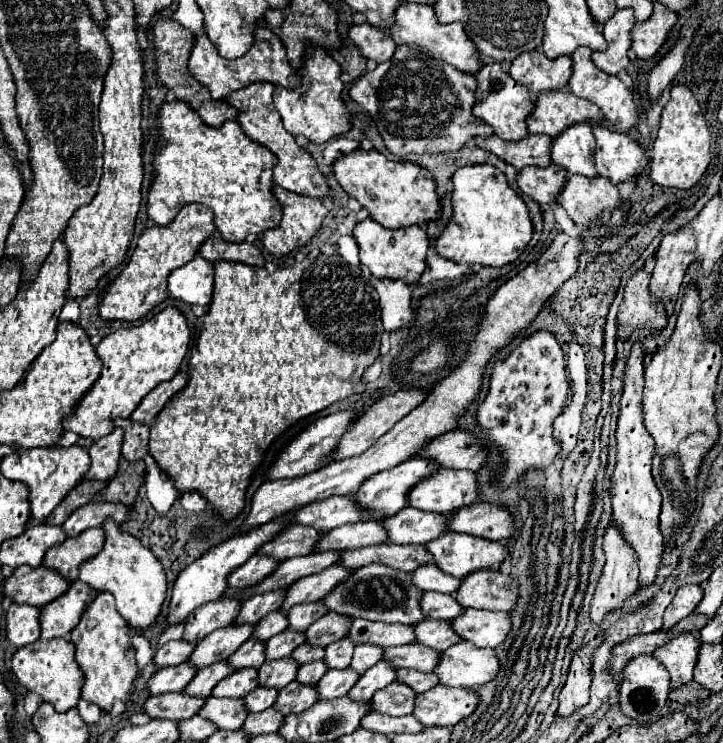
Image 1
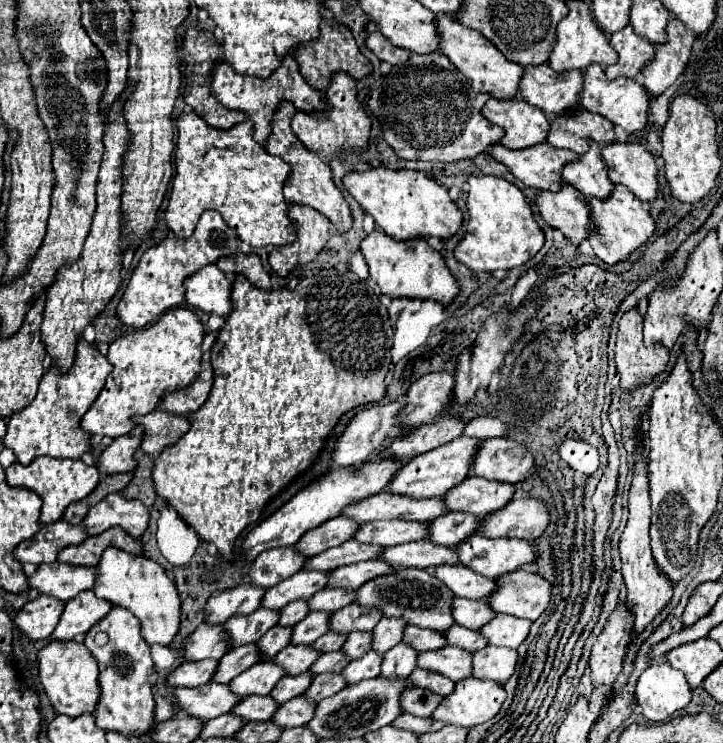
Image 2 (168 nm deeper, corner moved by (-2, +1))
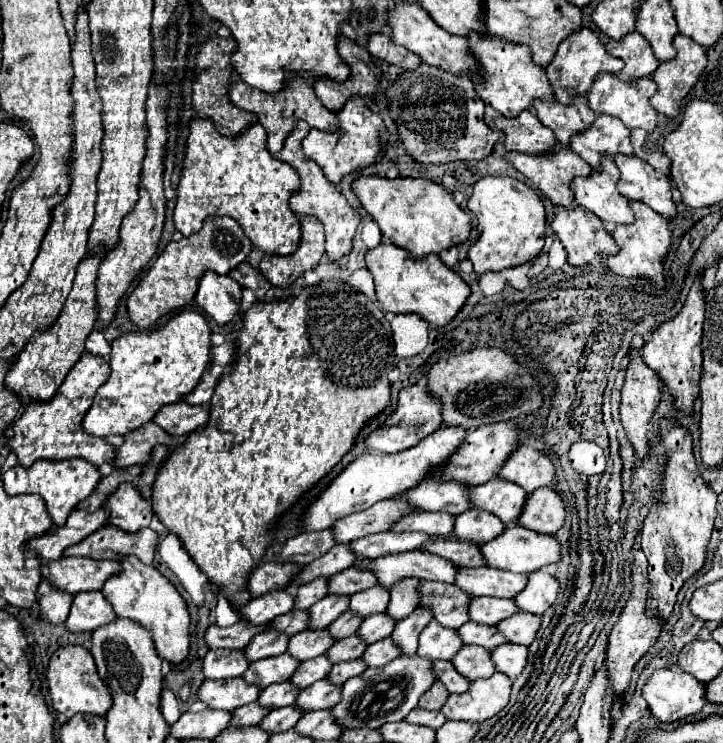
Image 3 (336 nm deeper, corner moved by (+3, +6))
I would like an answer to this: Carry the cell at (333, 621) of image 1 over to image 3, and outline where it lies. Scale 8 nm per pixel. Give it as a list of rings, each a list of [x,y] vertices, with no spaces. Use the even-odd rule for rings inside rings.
[[[374,586],[368,588],[364,592],[358,592],[356,596],[350,596],[350,606],[348,610],[356,616],[370,616],[370,614],[378,614],[384,612],[390,600],[390,592],[384,586]]]

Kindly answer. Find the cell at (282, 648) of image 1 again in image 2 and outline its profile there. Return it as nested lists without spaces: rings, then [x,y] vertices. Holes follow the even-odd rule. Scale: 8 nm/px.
[[[311,611],[303,621],[299,621],[293,627],[293,637],[291,643],[293,645],[311,645],[315,639],[319,639],[323,633],[329,631],[329,619],[331,613],[321,613],[321,611]]]

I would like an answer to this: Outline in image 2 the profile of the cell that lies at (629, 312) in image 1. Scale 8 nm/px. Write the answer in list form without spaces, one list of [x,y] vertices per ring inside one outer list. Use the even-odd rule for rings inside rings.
[[[637,309],[627,311],[619,323],[619,333],[617,333],[617,347],[615,347],[615,365],[621,377],[621,389],[623,391],[633,391],[639,385],[649,385],[657,375],[661,375],[667,367],[669,353],[663,345],[653,345],[645,347],[643,345],[643,317],[639,315]]]

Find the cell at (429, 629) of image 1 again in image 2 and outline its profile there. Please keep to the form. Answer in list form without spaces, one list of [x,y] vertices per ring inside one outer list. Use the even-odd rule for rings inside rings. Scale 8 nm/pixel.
[[[453,625],[451,629],[445,631],[445,637],[449,641],[449,645],[455,645],[455,647],[461,647],[461,649],[467,649],[467,651],[477,651],[477,649],[485,649],[485,645],[489,645],[489,641],[485,641],[485,637],[481,637],[477,631],[471,631],[471,629],[465,629],[461,625]]]

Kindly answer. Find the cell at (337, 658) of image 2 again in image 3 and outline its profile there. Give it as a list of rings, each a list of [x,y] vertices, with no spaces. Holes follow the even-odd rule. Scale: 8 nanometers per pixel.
[[[352,634],[352,636],[344,638],[344,640],[334,642],[332,648],[326,652],[326,658],[328,658],[332,664],[336,664],[336,662],[356,660],[356,658],[362,656],[364,648],[366,648],[366,644],[364,644],[356,634]],[[350,642],[352,642],[352,648],[350,648]]]

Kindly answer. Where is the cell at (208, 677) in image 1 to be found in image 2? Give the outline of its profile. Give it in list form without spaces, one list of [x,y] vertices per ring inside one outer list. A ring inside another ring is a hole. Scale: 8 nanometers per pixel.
[[[255,643],[249,645],[241,645],[241,647],[233,647],[221,661],[217,667],[217,673],[213,677],[213,681],[217,683],[229,683],[231,679],[235,679],[239,673],[247,671],[251,665],[259,663],[263,659],[261,651],[257,649]]]

